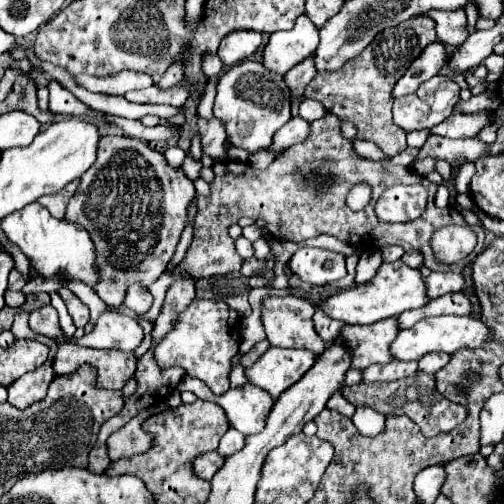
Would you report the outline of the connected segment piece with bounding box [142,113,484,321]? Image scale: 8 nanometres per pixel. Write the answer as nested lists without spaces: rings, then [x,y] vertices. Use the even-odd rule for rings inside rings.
[[[326,113],[322,119],[310,123],[310,137],[308,141],[302,141],[300,145],[294,145],[292,149],[284,151],[274,159],[274,163],[260,171],[250,167],[248,163],[236,163],[236,161],[224,161],[220,165],[214,165],[214,181],[210,183],[210,197],[198,197],[198,213],[196,213],[196,225],[194,225],[194,241],[188,249],[186,259],[176,267],[174,273],[162,273],[158,281],[154,281],[148,289],[154,297],[152,307],[148,313],[142,315],[146,321],[156,321],[160,313],[160,305],[164,301],[164,293],[168,291],[168,285],[180,277],[182,271],[186,271],[190,277],[204,279],[212,275],[226,275],[240,269],[240,257],[234,249],[234,239],[228,235],[228,227],[236,223],[240,217],[254,217],[264,219],[270,233],[280,235],[280,239],[300,243],[310,237],[318,237],[322,233],[334,235],[346,243],[352,243],[354,247],[360,247],[360,251],[378,251],[384,245],[400,245],[404,251],[416,249],[424,255],[424,263],[430,271],[456,271],[460,273],[466,263],[472,263],[474,255],[482,251],[484,245],[484,229],[476,225],[478,245],[472,255],[466,257],[466,261],[460,261],[456,265],[440,265],[436,263],[432,249],[430,249],[430,237],[434,229],[448,225],[448,223],[466,223],[464,217],[456,209],[438,209],[434,203],[436,185],[428,183],[426,177],[414,175],[408,167],[392,165],[392,163],[374,163],[368,159],[362,159],[354,153],[352,141],[342,137],[340,131],[340,119],[336,115]],[[366,181],[372,185],[372,201],[362,211],[352,211],[346,205],[346,193],[348,189],[358,183]],[[396,183],[424,183],[430,191],[428,195],[428,207],[426,211],[408,223],[382,223],[376,213],[376,201],[378,197]]]

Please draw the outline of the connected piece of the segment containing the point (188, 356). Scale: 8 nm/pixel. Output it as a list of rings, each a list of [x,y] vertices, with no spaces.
[[[194,299],[176,319],[172,331],[168,331],[162,341],[154,347],[154,359],[160,369],[180,367],[186,375],[202,379],[214,395],[228,391],[228,375],[232,369],[232,359],[238,353],[240,333],[236,329],[236,319],[230,319],[230,309],[222,301]]]

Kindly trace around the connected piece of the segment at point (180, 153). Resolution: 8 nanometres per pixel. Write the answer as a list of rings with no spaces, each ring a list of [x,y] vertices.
[[[170,147],[170,149],[166,149],[164,155],[166,155],[166,159],[168,159],[168,163],[172,167],[180,167],[182,161],[184,161],[184,157],[186,157],[186,151],[178,149],[178,147]]]

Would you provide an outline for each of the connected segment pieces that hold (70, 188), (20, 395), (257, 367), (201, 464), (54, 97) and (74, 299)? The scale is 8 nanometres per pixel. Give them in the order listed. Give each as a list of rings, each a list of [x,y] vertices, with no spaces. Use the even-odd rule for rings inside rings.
[[[76,179],[76,181],[72,181],[72,183],[68,183],[60,193],[56,193],[56,195],[46,195],[46,197],[42,197],[40,201],[42,201],[42,205],[50,211],[50,215],[52,217],[64,217],[64,213],[66,213],[66,205],[68,205],[68,201],[70,201],[70,197],[74,195],[74,191],[76,191],[76,187],[78,187],[78,183],[80,183],[80,179]]]
[[[46,359],[38,369],[22,375],[18,381],[14,381],[8,387],[8,403],[20,409],[26,409],[36,401],[42,401],[52,379],[54,379],[52,359]]]
[[[270,347],[262,357],[244,371],[246,381],[268,391],[278,399],[284,389],[294,385],[312,365],[316,357],[306,349],[278,349]]]
[[[208,451],[208,453],[200,455],[200,457],[196,457],[196,461],[194,461],[194,473],[210,481],[214,477],[214,473],[224,465],[224,461],[226,459],[218,451]]]
[[[50,81],[48,83],[48,91],[50,91],[50,111],[52,113],[64,113],[64,115],[82,115],[82,117],[90,117],[98,123],[108,124],[105,114],[86,107],[82,101],[78,101],[72,93],[68,93],[58,81]]]
[[[61,288],[58,291],[58,294],[64,299],[74,325],[77,328],[83,328],[84,325],[88,323],[88,319],[90,319],[90,315],[88,315],[88,307],[86,307],[86,305],[84,305],[84,303],[82,303],[82,301],[67,288]]]

